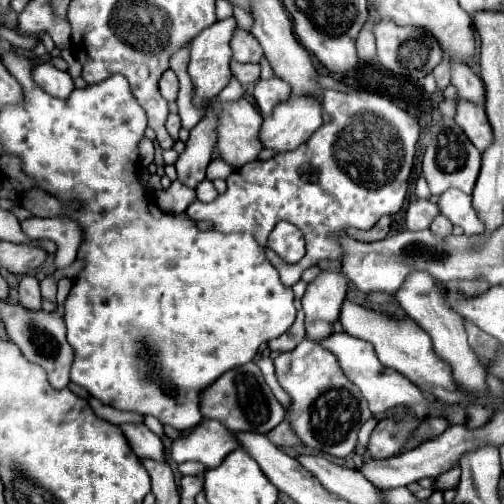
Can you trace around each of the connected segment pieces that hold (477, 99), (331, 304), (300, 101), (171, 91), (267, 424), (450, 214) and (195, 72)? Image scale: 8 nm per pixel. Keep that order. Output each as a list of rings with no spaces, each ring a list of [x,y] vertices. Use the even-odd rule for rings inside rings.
[[[456,64],[452,70],[452,84],[458,88],[458,94],[462,100],[482,104],[486,102],[484,98],[484,84],[482,80],[464,64]]]
[[[320,272],[302,296],[306,314],[306,336],[322,340],[332,332],[332,322],[338,320],[342,300],[346,298],[348,278],[342,272]]]
[[[290,96],[264,118],[260,140],[266,148],[288,152],[306,142],[322,124],[322,104],[316,96]]]
[[[166,70],[164,74],[162,74],[162,78],[160,78],[160,92],[162,92],[162,96],[170,102],[170,100],[176,100],[176,96],[178,96],[178,78],[176,78],[176,74],[174,74],[174,70]]]
[[[250,362],[238,370],[230,370],[230,372],[222,374],[214,384],[210,384],[210,388],[204,390],[202,416],[220,420],[222,424],[226,424],[226,428],[230,428],[230,420],[234,418],[232,432],[266,434],[282,422],[284,408],[278,404],[278,400],[274,398],[270,388],[264,384],[260,368],[254,362]],[[226,418],[230,418],[230,420],[226,420]]]
[[[450,188],[438,198],[440,212],[452,222],[462,226],[466,234],[482,234],[484,232],[484,222],[478,220],[478,214],[472,206],[472,196],[464,194],[462,190]]]
[[[226,18],[220,20],[212,26],[208,26],[206,30],[202,30],[196,40],[190,42],[190,64],[188,64],[188,74],[192,78],[192,86],[194,86],[194,104],[200,108],[206,100],[212,100],[218,96],[218,92],[228,84],[232,72],[230,72],[230,36],[236,28],[236,20],[234,18]]]

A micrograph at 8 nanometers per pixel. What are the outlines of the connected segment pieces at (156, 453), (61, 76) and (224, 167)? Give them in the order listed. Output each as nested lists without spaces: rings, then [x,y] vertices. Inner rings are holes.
[[[122,424],[124,436],[128,436],[128,444],[140,458],[150,458],[156,462],[166,462],[164,456],[164,444],[162,440],[150,432],[144,424]]]
[[[42,62],[34,68],[32,72],[34,80],[52,96],[56,98],[66,98],[70,96],[70,92],[74,90],[74,84],[72,84],[72,78],[68,72],[62,72],[58,70],[52,62]]]
[[[214,158],[214,160],[208,164],[206,178],[208,178],[208,180],[216,180],[216,178],[226,180],[232,172],[234,172],[234,168],[232,168],[230,164],[226,164],[222,158]]]

